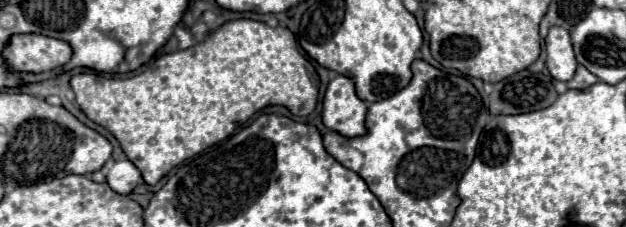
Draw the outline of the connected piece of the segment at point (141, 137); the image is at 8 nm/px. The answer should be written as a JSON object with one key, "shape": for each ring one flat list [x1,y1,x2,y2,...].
{"shape":[[236,19,220,25,208,39,188,49,158,57,152,67,146,67,146,71,134,77,114,79,100,73,78,73,70,79,70,85,86,117,108,129,118,139,128,159,142,171,144,181,156,185,172,167,224,141,236,133,236,123,246,123,268,105,284,105,300,117,310,115,318,103,320,79,314,65,300,53,288,27,270,27,254,19]]}

